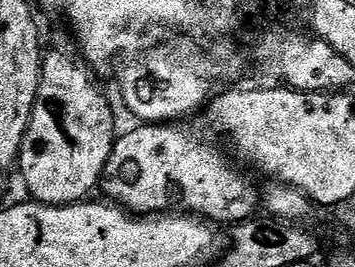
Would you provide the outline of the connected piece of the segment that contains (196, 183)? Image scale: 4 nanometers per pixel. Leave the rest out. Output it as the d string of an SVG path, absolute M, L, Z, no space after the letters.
M178 123L148 124L135 126L132 132L127 132L116 139L113 150L109 154L108 164L104 168L101 181L101 191L108 201L114 202L120 208L127 209L132 214L190 214L201 216L216 225L234 226L256 215L257 188L254 188L217 149L211 145L207 136L199 132L190 132Z

